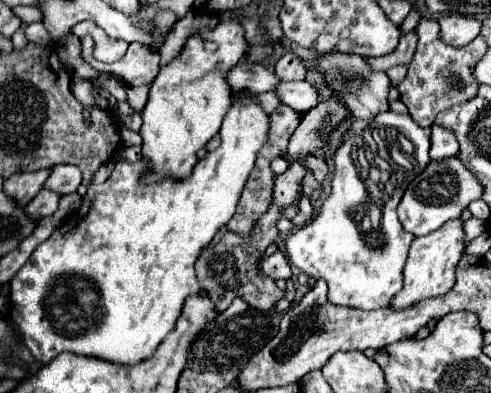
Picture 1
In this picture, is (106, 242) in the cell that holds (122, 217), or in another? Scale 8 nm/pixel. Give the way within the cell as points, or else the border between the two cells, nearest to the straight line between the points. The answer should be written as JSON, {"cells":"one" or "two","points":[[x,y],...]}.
{"cells":"one","points":[[125,234]]}

